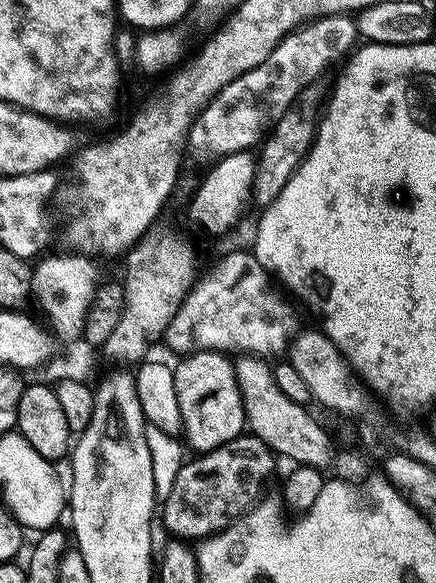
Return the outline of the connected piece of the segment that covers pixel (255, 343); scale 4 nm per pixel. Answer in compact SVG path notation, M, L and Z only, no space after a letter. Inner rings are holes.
M229 252L233 253L227 254L214 267L213 274L201 286L198 284L179 311L175 311L175 319L171 319L164 335L164 344L169 344L170 351L176 355L238 349L238 354L258 359L270 359L280 353L282 356L299 332L298 306L280 288L273 289L274 278L252 252Z

